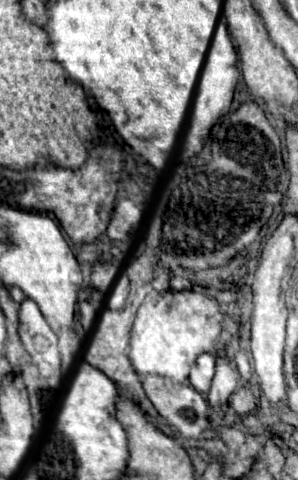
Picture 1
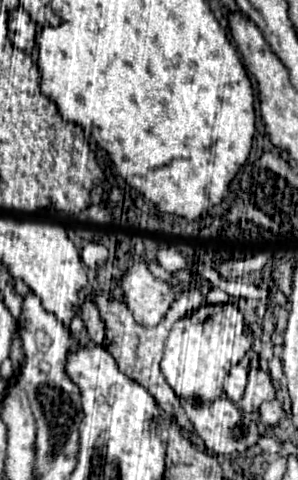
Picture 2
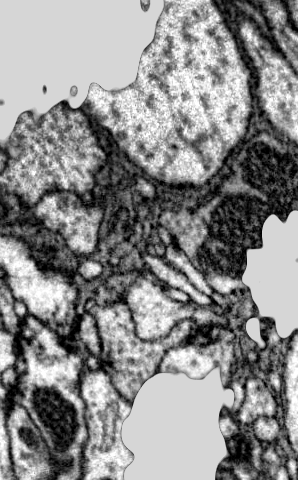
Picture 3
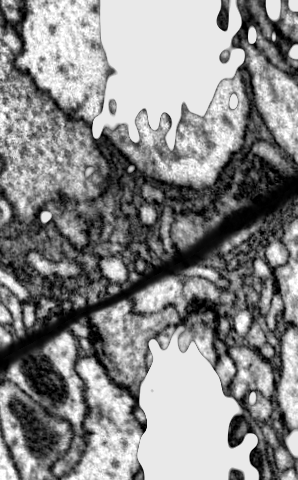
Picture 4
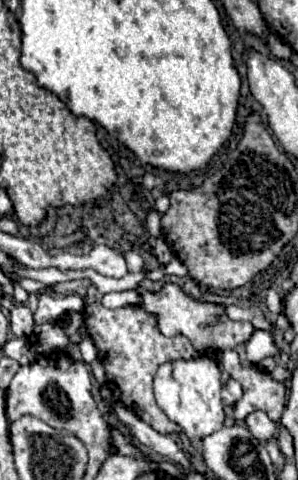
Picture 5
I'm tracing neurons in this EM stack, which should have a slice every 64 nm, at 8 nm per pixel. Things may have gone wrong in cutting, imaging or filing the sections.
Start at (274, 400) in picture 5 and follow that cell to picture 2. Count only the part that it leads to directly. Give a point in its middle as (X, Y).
(259, 385)

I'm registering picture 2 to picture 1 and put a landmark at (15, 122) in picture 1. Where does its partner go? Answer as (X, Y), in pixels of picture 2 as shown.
(14, 161)

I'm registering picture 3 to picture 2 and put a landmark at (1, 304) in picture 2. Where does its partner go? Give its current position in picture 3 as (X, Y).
(0, 327)

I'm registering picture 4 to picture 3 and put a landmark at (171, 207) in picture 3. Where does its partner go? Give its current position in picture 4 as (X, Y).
(176, 218)

